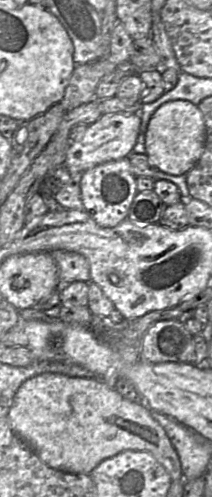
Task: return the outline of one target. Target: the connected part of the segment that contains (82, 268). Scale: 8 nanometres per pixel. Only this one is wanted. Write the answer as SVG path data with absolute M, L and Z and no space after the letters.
M56 250L51 252L59 270L59 287L75 282L90 282L90 266L88 260L81 254L64 250Z

